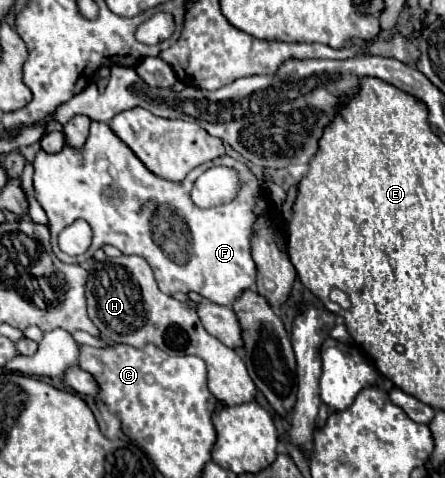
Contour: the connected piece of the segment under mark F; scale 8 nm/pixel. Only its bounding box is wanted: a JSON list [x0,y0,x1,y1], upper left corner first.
[33,121,285,305]

